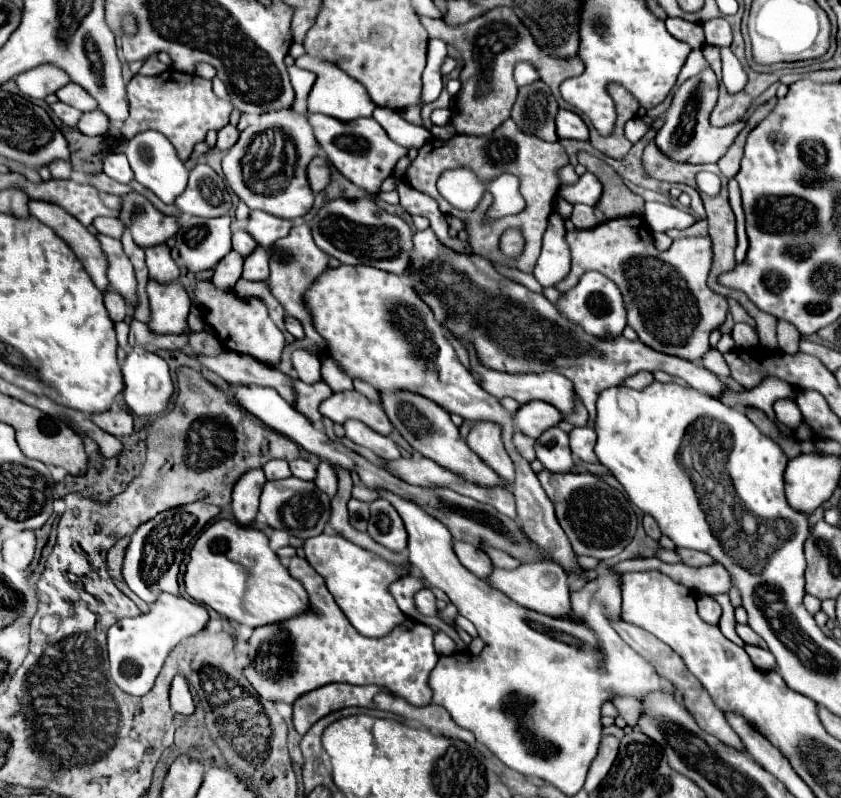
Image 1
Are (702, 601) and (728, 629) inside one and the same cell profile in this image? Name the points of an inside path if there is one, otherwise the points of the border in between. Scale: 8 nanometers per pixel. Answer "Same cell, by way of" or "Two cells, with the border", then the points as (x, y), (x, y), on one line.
Two cells, with the border (713, 597), (718, 602), (719, 606), (721, 606), (722, 608), (722, 615), (719, 625)

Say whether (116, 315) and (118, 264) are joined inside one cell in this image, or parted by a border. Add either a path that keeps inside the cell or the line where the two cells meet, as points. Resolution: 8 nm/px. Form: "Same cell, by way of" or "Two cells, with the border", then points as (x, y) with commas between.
Two cells, with the border (110, 289), (116, 290), (121, 296), (124, 296), (127, 304), (132, 309)

